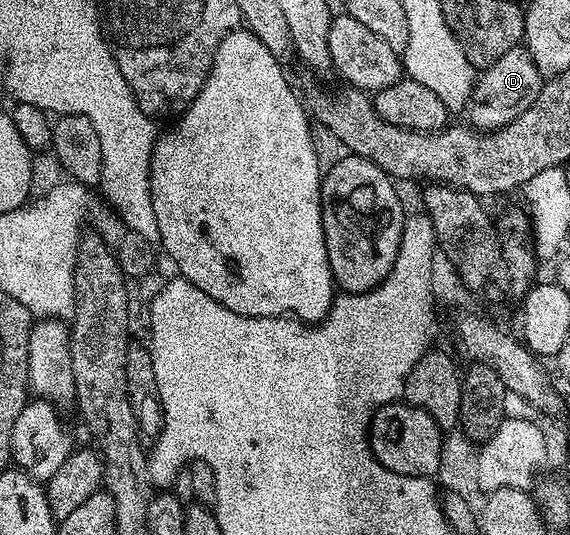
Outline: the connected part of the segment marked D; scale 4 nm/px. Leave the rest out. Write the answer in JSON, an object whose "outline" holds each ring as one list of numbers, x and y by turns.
{"outline":[[517,47,506,51,498,63,483,70,476,78,472,87,470,110,472,109,471,128,477,131,500,129,506,123,518,119,534,99,538,99,540,89,544,86,545,78,538,71,534,59,528,54,527,48]]}

